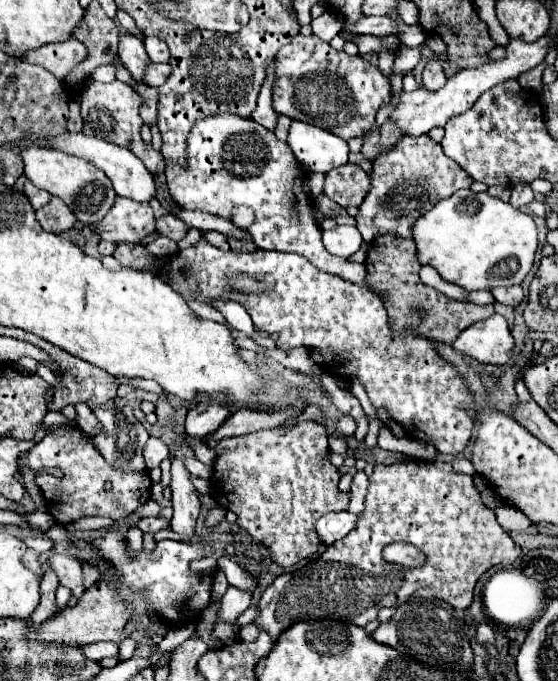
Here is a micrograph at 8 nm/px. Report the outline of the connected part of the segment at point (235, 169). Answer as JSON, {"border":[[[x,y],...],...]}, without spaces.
{"border":[[[232,114],[202,118],[188,136],[188,164],[190,168],[186,170],[174,164],[166,166],[168,188],[180,208],[208,210],[210,214],[230,218],[234,206],[250,206],[256,212],[256,220],[248,228],[248,234],[258,248],[300,254],[318,270],[366,286],[364,264],[336,258],[324,248],[322,232],[312,216],[310,198],[302,190],[306,174],[290,146],[280,142],[274,132],[252,118],[236,118]]]}

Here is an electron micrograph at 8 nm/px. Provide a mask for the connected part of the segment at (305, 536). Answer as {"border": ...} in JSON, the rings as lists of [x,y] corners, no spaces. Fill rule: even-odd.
{"border":[[[302,420],[290,428],[274,428],[236,438],[224,438],[216,446],[216,462],[210,476],[212,498],[218,502],[218,506],[232,510],[238,516],[236,524],[246,530],[254,542],[264,544],[270,558],[282,568],[294,566],[318,550],[322,540],[316,532],[316,518],[348,508],[348,494],[338,490],[340,472],[328,460],[330,450],[326,436],[328,432],[322,424]]]}

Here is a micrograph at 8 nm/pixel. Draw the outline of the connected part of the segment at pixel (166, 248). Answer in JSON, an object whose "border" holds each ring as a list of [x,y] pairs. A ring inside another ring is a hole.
{"border":[[[162,235],[158,236],[158,238],[147,245],[146,248],[156,257],[170,257],[179,250],[177,242]]]}

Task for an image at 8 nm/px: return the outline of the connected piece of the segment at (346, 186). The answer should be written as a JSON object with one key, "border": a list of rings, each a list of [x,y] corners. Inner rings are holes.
{"border":[[[354,164],[340,166],[326,174],[324,194],[340,206],[360,206],[370,186],[368,174]]]}

